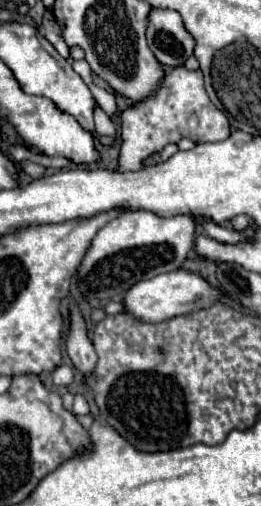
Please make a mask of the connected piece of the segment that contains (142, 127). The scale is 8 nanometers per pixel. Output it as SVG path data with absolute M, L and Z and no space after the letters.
M174 67L164 75L162 83L146 99L126 107L120 115L120 161L118 169L136 171L144 167L144 161L160 153L168 143L178 143L182 137L192 139L194 143L206 141L224 141L230 135L228 117L216 109L204 89L202 71L190 71L186 67Z

